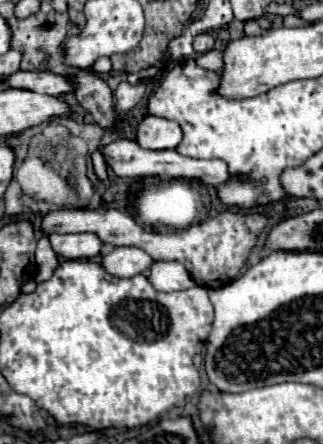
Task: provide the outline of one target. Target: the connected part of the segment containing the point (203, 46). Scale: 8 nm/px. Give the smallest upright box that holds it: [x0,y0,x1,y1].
[193,34,215,54]

